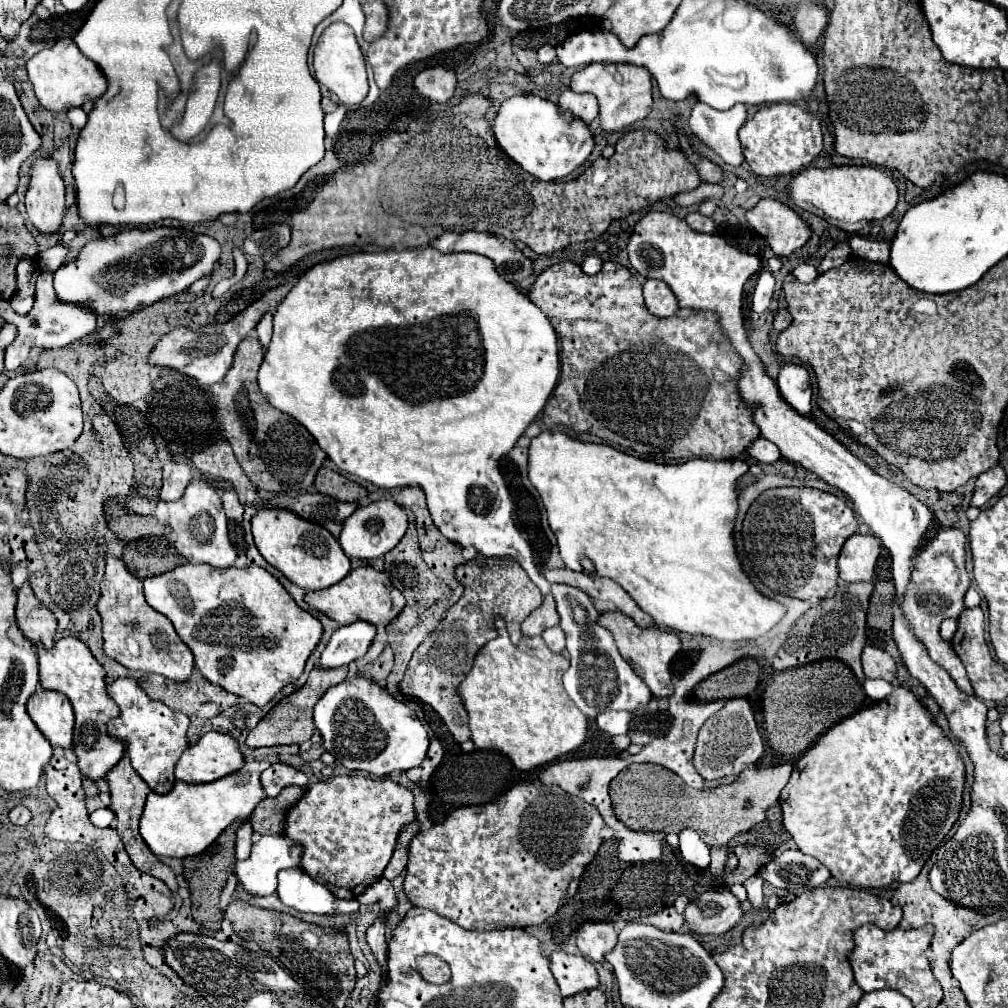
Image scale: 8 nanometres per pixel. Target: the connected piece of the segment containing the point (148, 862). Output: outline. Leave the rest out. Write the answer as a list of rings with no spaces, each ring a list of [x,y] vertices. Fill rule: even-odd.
[[[125,754],[123,760],[107,774],[107,782],[109,782],[109,788],[111,788],[111,810],[115,812],[115,818],[117,818],[117,828],[115,828],[115,830],[119,832],[119,836],[121,836],[121,840],[123,840],[123,844],[125,844],[125,850],[127,850],[131,862],[135,864],[137,870],[141,870],[141,872],[145,872],[145,874],[151,874],[151,876],[155,876],[155,878],[159,878],[159,880],[163,880],[173,892],[177,892],[177,880],[175,880],[173,870],[171,870],[167,864],[163,864],[163,862],[159,862],[159,860],[155,858],[155,854],[147,848],[147,844],[143,842],[143,838],[141,838],[141,834],[139,834],[139,818],[141,818],[141,812],[143,812],[143,806],[145,806],[145,798],[147,798],[147,794],[149,794],[151,790],[149,790],[149,786],[139,778],[139,774],[135,774],[135,770],[131,768],[131,762],[129,762],[127,754]]]

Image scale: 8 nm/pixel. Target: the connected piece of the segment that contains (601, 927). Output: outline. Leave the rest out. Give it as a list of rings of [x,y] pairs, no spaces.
[[[585,922],[577,934],[577,948],[593,962],[603,962],[605,954],[615,948],[617,932],[607,922]]]

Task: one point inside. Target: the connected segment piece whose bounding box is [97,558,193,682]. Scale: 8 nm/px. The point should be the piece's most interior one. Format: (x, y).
(134, 634)

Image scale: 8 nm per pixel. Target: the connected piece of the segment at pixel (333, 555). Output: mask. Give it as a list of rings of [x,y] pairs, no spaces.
[[[259,508],[251,524],[253,538],[261,556],[303,590],[323,590],[327,586],[333,586],[351,570],[351,562],[343,554],[343,548],[325,528],[301,520],[289,510]]]

